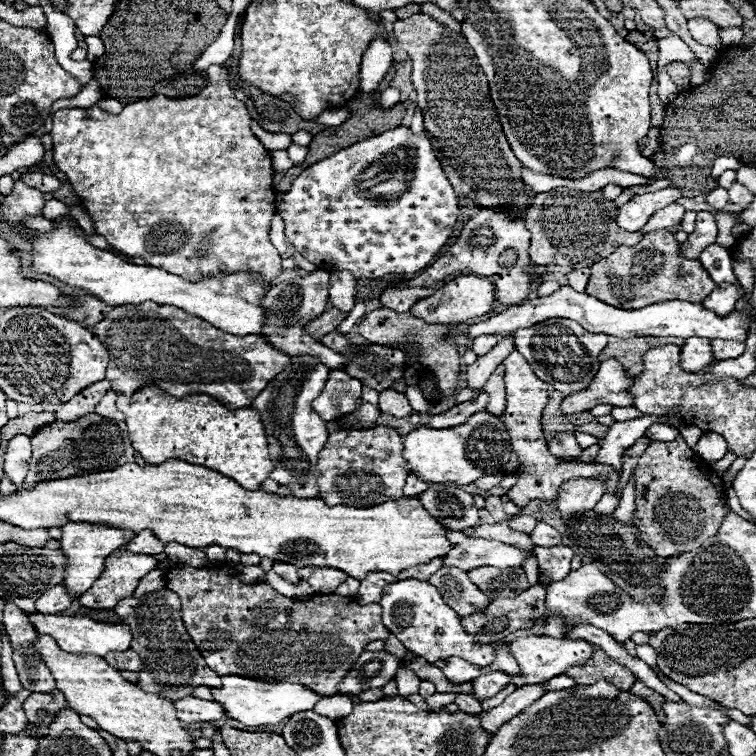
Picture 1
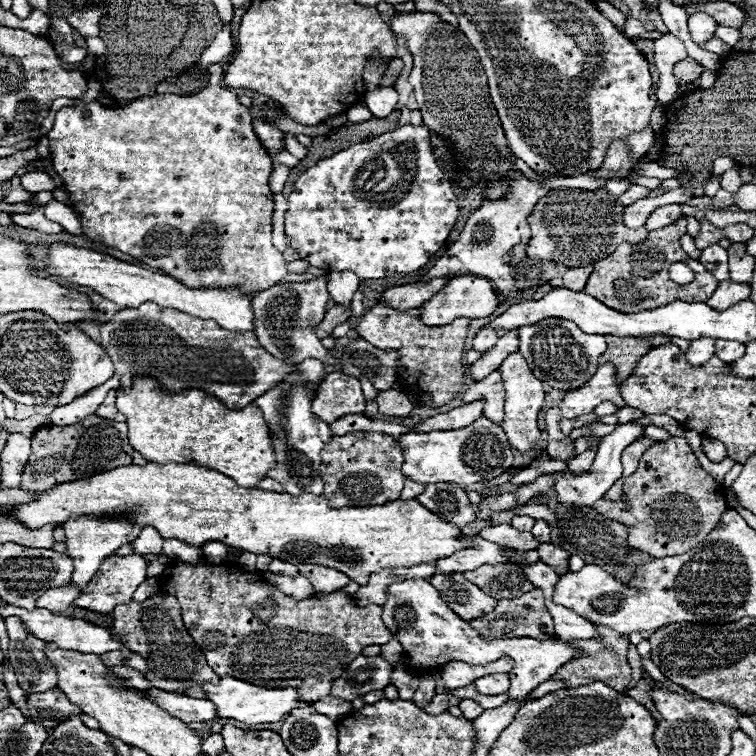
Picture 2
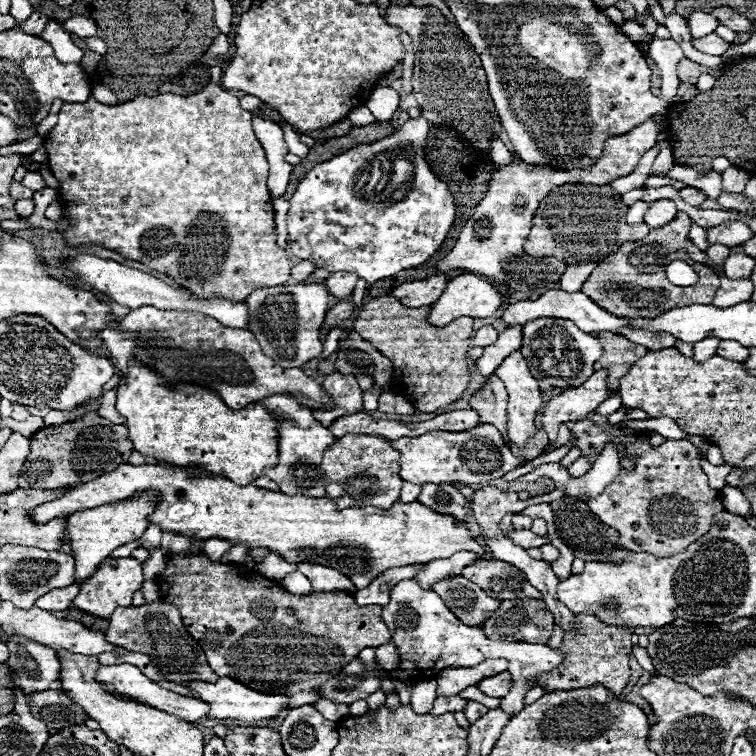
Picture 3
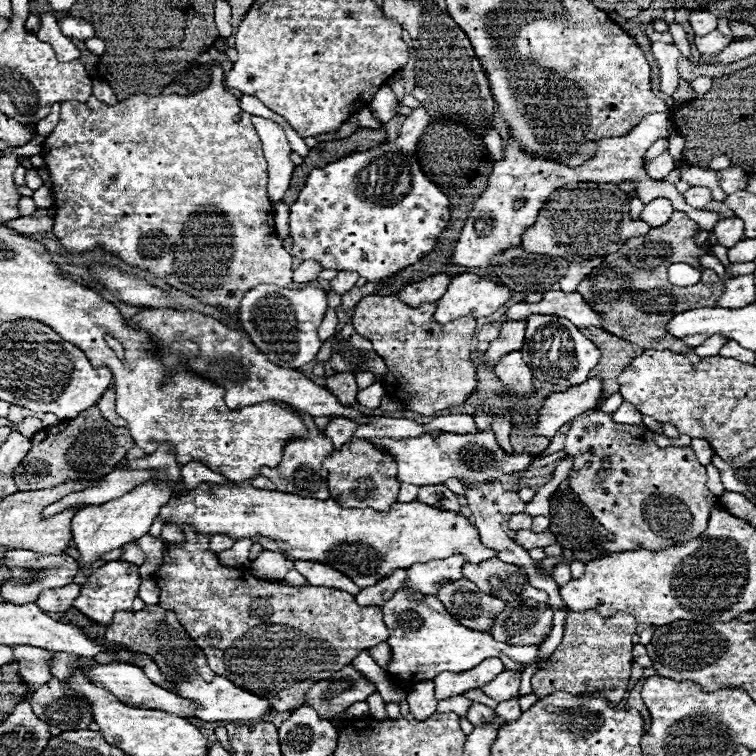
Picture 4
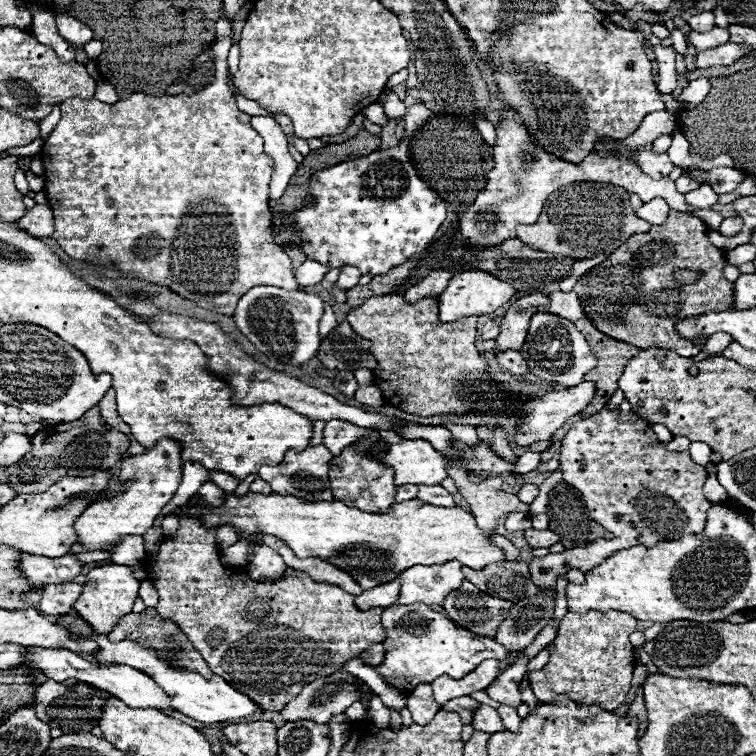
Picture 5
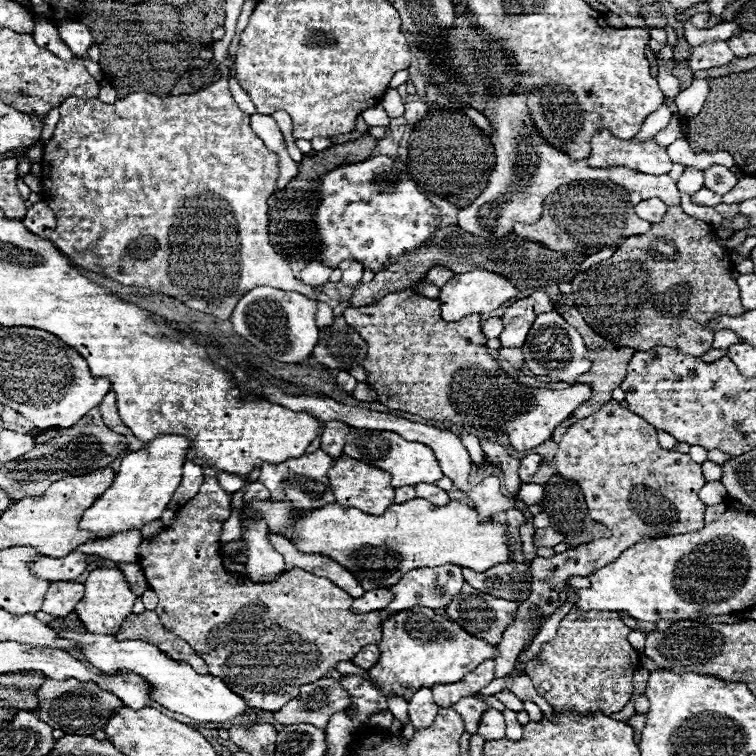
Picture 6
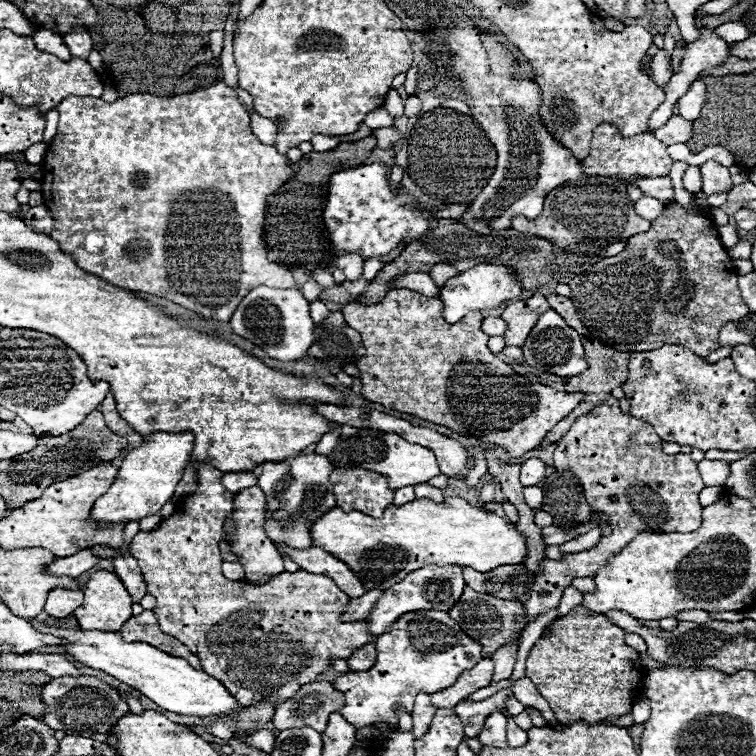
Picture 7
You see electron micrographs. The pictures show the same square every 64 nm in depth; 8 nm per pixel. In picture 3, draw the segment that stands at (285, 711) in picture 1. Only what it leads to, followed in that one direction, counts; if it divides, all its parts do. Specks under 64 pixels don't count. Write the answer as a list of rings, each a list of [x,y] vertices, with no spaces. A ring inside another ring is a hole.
[[[218,678],[216,684],[210,684],[210,682],[192,682],[188,684],[188,688],[192,690],[192,696],[194,698],[200,698],[204,700],[206,704],[210,704],[210,712],[208,712],[208,718],[218,718],[218,720],[224,720],[224,718],[232,718],[232,720],[242,720],[242,722],[248,722],[250,726],[256,726],[264,720],[270,720],[274,718],[278,712],[284,710],[284,706],[288,704],[288,696],[278,696],[278,694],[262,694],[262,692],[256,692],[252,688],[246,688],[244,684],[240,682],[234,682],[230,678]]]

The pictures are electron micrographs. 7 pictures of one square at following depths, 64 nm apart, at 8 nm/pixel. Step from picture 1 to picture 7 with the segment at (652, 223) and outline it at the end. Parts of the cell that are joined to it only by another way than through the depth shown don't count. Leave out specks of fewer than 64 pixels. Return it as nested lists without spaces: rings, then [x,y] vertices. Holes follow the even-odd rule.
[[[642,196],[642,198],[634,204],[634,208],[636,208],[636,214],[638,214],[638,216],[642,216],[642,218],[646,218],[646,220],[656,220],[656,218],[662,214],[664,204],[658,202],[656,198]]]

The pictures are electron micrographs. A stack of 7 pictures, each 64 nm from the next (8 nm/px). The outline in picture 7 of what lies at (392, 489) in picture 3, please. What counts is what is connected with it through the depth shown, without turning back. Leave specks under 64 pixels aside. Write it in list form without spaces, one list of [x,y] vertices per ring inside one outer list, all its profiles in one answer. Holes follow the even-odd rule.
[[[364,468],[334,470],[330,474],[330,482],[336,504],[344,512],[358,510],[372,518],[380,518],[394,498],[394,492],[388,488],[388,480]]]

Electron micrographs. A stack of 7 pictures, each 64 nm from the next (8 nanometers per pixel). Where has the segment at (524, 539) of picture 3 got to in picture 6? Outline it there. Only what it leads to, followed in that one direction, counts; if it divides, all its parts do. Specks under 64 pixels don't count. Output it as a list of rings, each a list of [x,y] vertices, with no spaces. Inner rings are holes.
[[[548,526],[548,528],[540,528],[540,530],[536,530],[536,546],[540,548],[540,546],[548,546],[548,548],[554,548],[556,544],[560,544],[560,542],[564,542],[564,536],[560,534],[560,532],[556,532],[552,526]]]

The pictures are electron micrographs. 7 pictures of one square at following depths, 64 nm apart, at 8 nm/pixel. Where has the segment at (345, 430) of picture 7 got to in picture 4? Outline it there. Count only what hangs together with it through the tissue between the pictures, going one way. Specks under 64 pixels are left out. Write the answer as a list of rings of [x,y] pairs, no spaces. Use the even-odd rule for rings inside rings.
[[[478,432],[478,434],[442,434],[436,440],[426,434],[418,438],[372,438],[372,444],[376,448],[384,448],[388,454],[394,456],[398,464],[398,480],[406,484],[416,486],[428,486],[428,484],[444,484],[448,478],[460,478],[468,484],[476,482],[490,482],[496,480],[502,474],[510,472],[524,472],[534,462],[534,454],[520,454],[520,456],[508,456],[502,454],[502,448],[496,444],[492,432]]]

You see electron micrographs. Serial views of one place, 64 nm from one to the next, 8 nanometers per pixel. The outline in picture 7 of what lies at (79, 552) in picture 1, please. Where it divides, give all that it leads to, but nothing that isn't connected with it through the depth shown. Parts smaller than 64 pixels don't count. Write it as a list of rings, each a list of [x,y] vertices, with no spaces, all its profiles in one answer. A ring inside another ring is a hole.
[[[154,432],[144,436],[140,448],[134,448],[122,460],[118,476],[110,490],[100,496],[90,512],[90,522],[110,524],[110,522],[130,522],[142,520],[144,516],[160,512],[160,508],[172,498],[176,484],[182,480],[182,474],[190,462],[194,448],[192,432]]]

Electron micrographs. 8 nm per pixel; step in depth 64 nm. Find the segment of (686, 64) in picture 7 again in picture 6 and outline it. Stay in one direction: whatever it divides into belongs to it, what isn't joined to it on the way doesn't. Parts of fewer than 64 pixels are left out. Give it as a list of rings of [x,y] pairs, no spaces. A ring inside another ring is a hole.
[[[712,42],[712,44],[702,44],[692,48],[692,58],[690,58],[690,68],[692,72],[698,70],[708,70],[716,66],[724,66],[734,58],[730,46],[726,42]],[[660,68],[658,72],[658,84],[660,84],[660,90],[670,98],[674,100],[678,94],[680,94],[680,80],[676,76],[672,76],[670,72],[664,72],[664,68]],[[664,104],[664,106],[660,106],[656,112],[652,112],[652,114],[644,120],[642,130],[636,134],[636,138],[638,138],[638,140],[654,138],[662,128],[666,128],[666,126],[670,124],[670,116],[672,116],[670,108],[668,108],[666,104]]]

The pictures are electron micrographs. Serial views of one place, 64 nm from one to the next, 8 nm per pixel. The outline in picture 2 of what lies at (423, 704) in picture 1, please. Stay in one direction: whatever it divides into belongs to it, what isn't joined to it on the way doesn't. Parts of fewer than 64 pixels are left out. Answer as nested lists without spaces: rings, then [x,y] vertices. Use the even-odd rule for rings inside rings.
[[[436,694],[434,696],[434,700],[424,708],[426,712],[432,712],[432,714],[436,714],[436,712],[444,712],[444,710],[450,710],[452,706],[458,706],[460,704],[460,698],[456,698],[456,696],[448,696],[448,694]]]

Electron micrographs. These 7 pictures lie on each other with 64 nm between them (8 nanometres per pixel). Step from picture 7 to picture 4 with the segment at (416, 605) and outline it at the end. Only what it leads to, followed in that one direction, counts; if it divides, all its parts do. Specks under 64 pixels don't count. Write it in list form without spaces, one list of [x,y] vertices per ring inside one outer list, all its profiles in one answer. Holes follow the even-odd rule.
[[[462,556],[432,560],[428,564],[414,564],[412,568],[408,568],[408,578],[404,586],[424,596],[438,596],[440,584],[450,584],[452,580],[462,578],[462,566],[464,566]]]

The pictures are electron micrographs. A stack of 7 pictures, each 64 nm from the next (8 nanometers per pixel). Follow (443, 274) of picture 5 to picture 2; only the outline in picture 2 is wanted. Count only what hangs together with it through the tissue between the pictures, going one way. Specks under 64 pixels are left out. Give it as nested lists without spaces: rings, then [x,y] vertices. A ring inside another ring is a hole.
[[[434,278],[428,282],[414,282],[414,284],[404,284],[404,286],[394,286],[384,292],[386,304],[398,310],[410,310],[410,308],[420,308],[420,304],[426,304],[440,288],[444,288],[446,280],[444,278]]]

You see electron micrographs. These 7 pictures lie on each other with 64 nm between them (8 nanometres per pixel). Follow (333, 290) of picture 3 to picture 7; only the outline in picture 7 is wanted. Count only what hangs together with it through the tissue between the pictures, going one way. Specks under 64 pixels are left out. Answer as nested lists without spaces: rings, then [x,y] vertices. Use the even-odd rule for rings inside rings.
[[[346,252],[336,260],[336,268],[344,270],[346,280],[356,280],[362,274],[362,266],[364,266],[364,258],[356,256],[356,252]]]

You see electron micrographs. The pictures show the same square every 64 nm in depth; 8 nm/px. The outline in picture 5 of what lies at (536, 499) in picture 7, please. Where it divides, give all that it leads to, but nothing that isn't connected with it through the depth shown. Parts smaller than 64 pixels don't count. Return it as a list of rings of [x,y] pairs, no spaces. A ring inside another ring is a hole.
[[[524,484],[517,493],[518,498],[525,504],[531,504],[539,494],[539,486]]]

